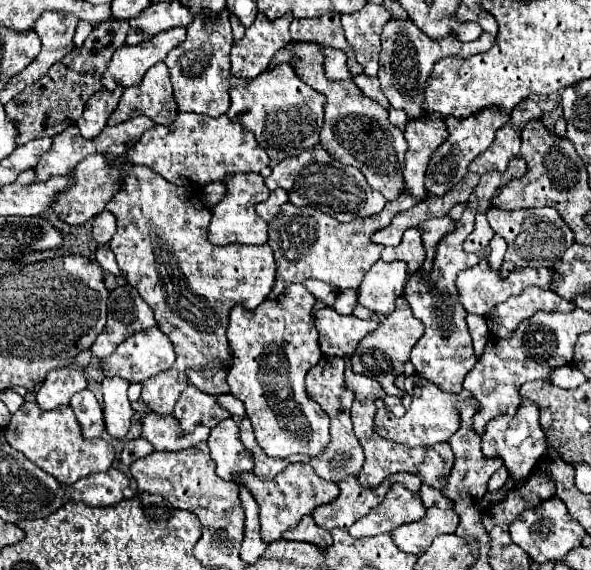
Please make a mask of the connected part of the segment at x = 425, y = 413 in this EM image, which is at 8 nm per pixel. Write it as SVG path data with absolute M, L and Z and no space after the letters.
M416 377L414 379L412 403L406 409L406 415L404 417L394 417L386 407L382 407L374 415L374 429L376 429L378 435L382 435L384 439L390 439L394 443L404 443L408 447L416 447L416 445L432 447L436 443L448 441L452 437L452 433L456 433L456 429L460 427L460 415L454 407L456 407L456 403L468 399L470 395L472 395L470 391L446 393L436 383L430 383L422 377Z

